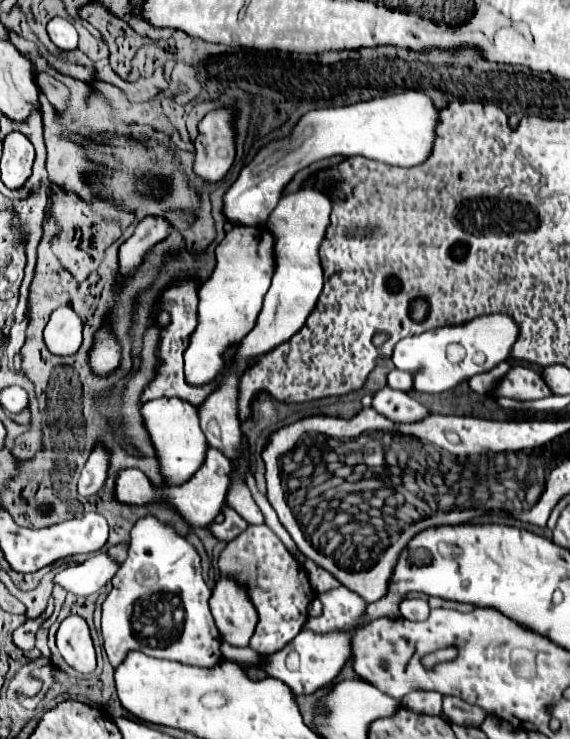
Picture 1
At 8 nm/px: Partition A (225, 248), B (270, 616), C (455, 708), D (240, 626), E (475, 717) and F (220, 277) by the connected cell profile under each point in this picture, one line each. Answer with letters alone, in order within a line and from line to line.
A F
B
C E
D

